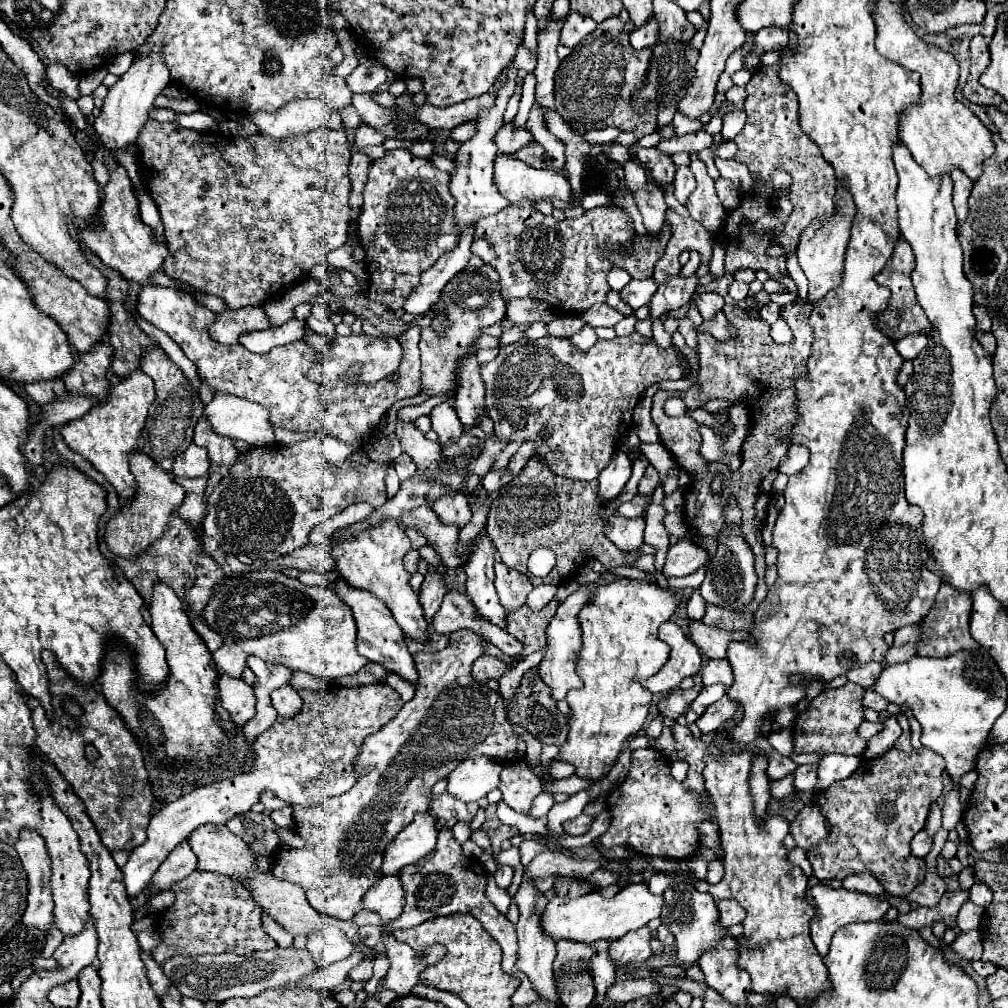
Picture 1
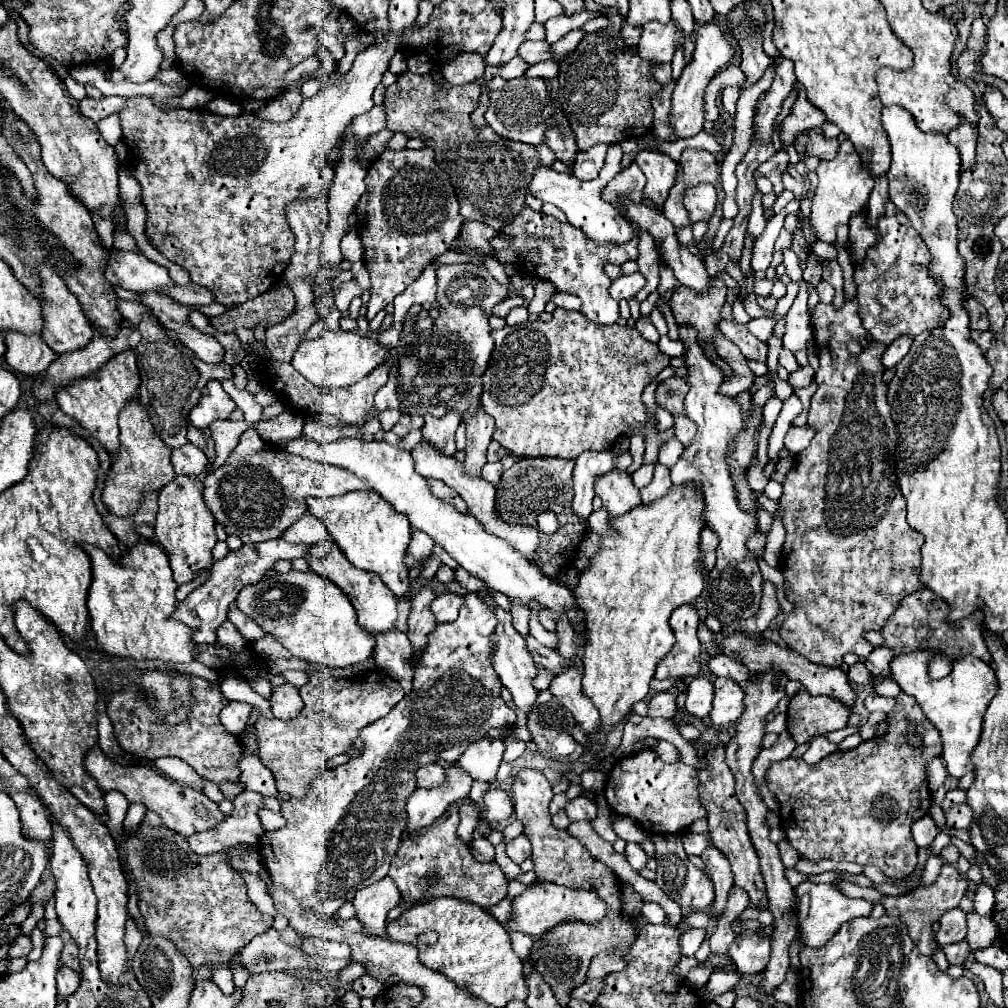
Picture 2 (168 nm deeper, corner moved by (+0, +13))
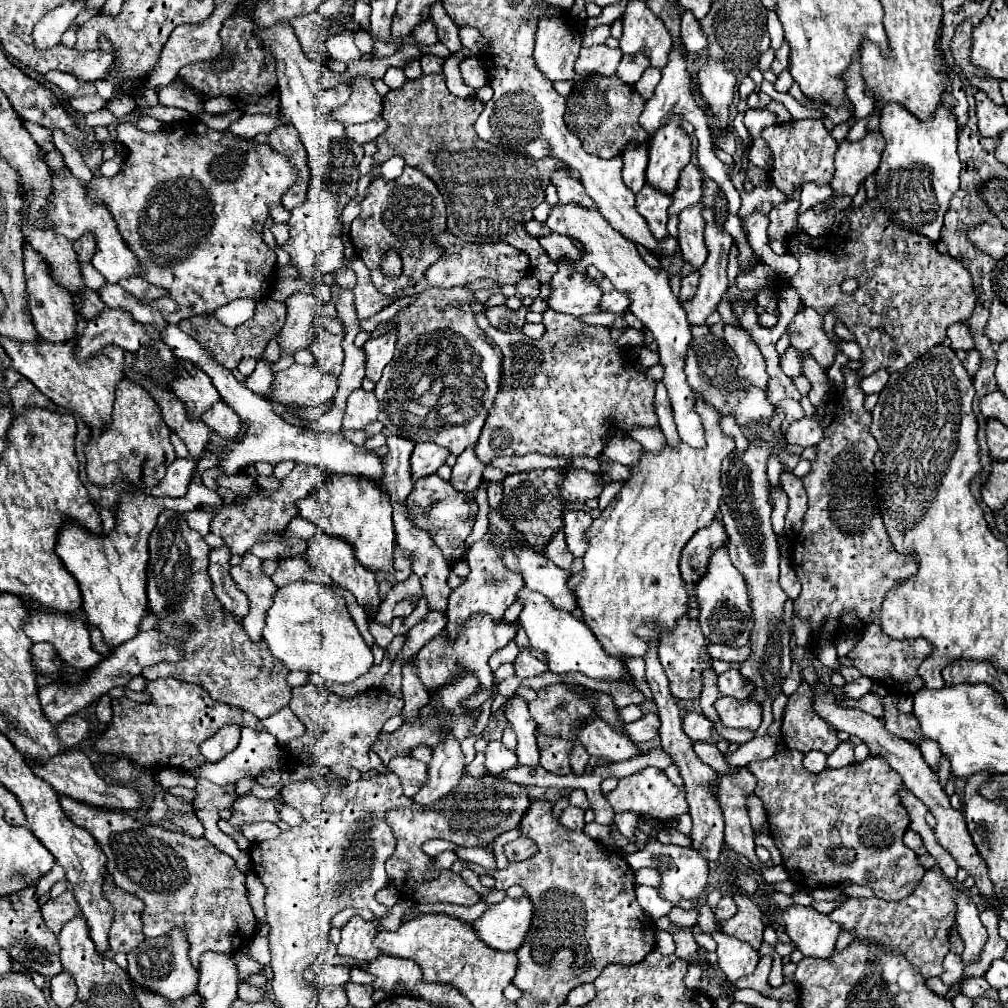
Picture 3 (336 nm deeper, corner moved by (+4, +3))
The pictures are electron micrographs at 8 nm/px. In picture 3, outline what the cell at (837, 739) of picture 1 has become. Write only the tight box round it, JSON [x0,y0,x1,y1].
[781,682,839,754]

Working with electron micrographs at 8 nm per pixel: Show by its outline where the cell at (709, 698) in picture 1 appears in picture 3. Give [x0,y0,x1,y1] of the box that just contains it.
[683,710,713,742]

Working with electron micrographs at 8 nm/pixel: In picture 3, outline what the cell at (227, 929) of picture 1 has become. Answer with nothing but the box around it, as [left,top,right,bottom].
[61,796,257,968]

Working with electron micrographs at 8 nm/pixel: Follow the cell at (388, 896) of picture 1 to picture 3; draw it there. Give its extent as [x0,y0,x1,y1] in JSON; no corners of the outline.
[337,916,379,962]

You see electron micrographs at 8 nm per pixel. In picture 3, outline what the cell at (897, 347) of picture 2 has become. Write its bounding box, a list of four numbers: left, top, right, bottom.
[861,370,889,394]

